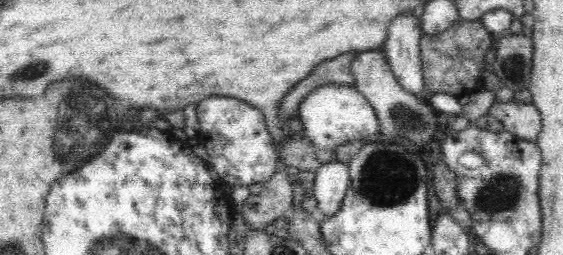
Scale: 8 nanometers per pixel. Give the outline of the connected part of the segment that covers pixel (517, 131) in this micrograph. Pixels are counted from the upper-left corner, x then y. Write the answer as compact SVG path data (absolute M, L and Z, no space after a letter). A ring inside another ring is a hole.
M511 100L506 103L494 102L488 114L500 120L504 129L524 140L535 141L542 130L542 119L538 109L531 103Z

